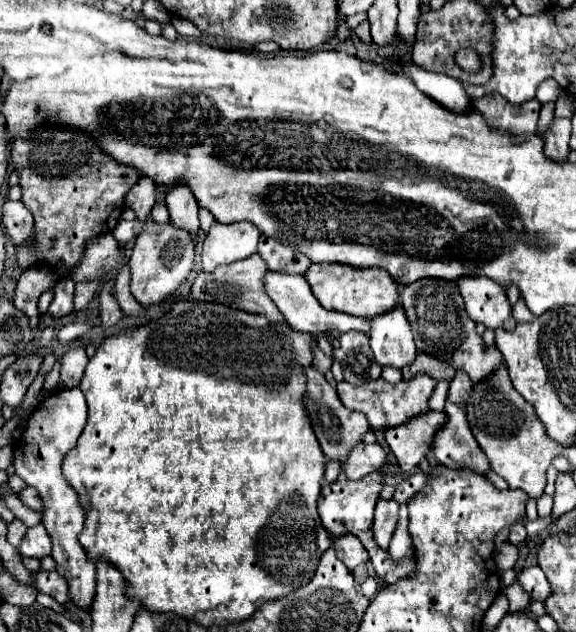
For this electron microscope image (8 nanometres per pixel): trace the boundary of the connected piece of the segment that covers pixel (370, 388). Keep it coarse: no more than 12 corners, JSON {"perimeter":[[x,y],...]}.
{"perimeter":[[426,375],[396,385],[336,383],[340,401],[388,429],[428,411]]}

